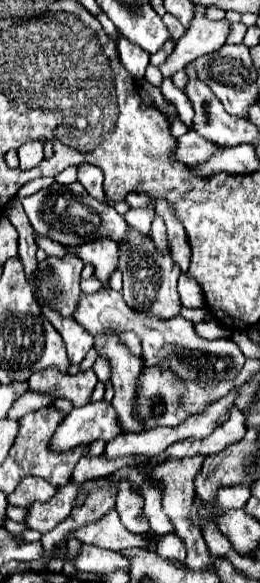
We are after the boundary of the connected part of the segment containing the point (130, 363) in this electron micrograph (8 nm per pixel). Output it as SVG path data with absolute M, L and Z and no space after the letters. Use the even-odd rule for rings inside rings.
M117 335L97 337L97 351L111 361L111 383L115 389L115 397L111 405L119 415L119 425L123 427L123 435L141 433L143 425L135 419L135 385L139 383L139 371L143 371L143 361L127 351L119 343Z

